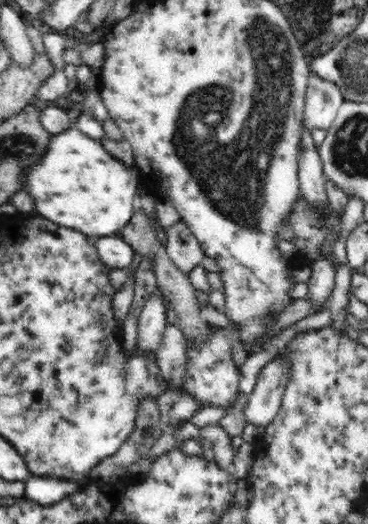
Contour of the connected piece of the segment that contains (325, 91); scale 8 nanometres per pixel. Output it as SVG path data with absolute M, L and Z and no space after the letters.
M310 72L307 79L307 91L305 95L304 119L305 125L310 128L327 130L336 119L338 108L344 101L339 88L332 82L326 81Z

